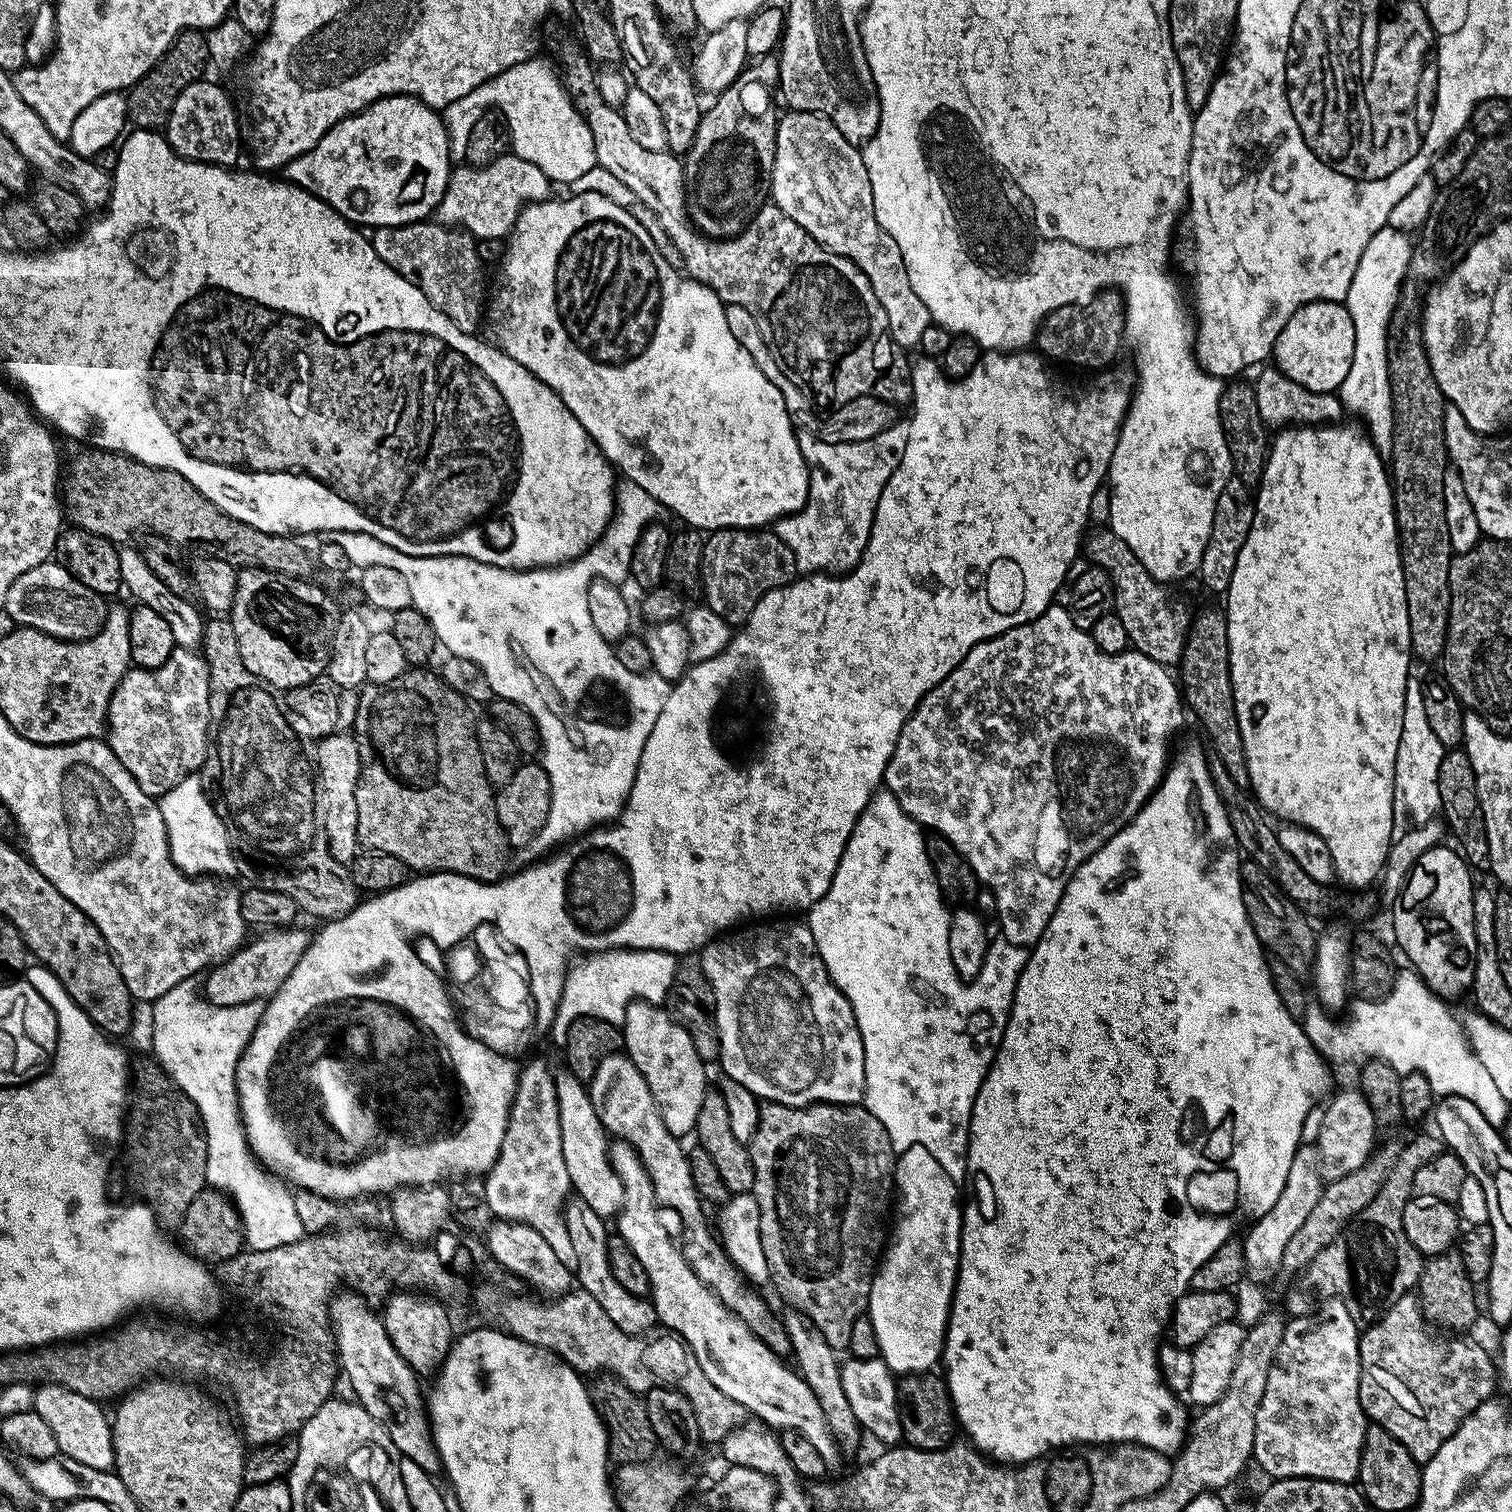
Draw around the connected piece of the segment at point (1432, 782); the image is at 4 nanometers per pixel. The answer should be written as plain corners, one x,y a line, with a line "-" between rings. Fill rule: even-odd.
1416,678
1409,679
1406,686
1406,702
1402,710
1402,738
1398,738
1398,758
1394,762
1394,810
1392,811
1392,839
1402,838
1410,830
1421,828
1426,822
1438,816
1440,812
1440,795
1438,794
1438,766
1442,766
1442,758
1446,749
1442,742
1430,730
1430,722
1426,718
1426,709
1422,703
1423,683

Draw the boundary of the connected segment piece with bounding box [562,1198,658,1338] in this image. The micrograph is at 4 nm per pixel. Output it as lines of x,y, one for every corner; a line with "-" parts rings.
572,1198
563,1205
563,1215
566,1230
569,1232
573,1254
577,1256
577,1266
574,1269
575,1279
579,1287
596,1299
598,1306
610,1314
610,1322
618,1326
633,1338
640,1338
643,1332
648,1332
652,1327
657,1327
656,1311
647,1299
630,1294
618,1286
618,1278
610,1270
608,1261
608,1242
610,1232
604,1229
605,1217
594,1211
590,1205
579,1198

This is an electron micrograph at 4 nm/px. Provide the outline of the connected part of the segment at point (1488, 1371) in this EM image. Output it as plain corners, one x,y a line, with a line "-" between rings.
1409,1294
1398,1298
1392,1309
1360,1337
1360,1405
1364,1408
1365,1417
1398,1438
1398,1442
1402,1442
1418,1462
1431,1460
1438,1446
1454,1435
1457,1426
1471,1416
1482,1401
1493,1395
1492,1387
1498,1384
1498,1372
1493,1361
1491,1364
1482,1353
1476,1352
1474,1341
1456,1338
1453,1344
1444,1345
1428,1331
1430,1328
1419,1299

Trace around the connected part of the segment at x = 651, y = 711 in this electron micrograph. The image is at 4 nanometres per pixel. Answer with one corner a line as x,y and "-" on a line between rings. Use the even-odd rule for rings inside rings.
624,480
615,494
616,509
608,529
591,550
571,561
570,567
521,570
490,566
461,556
411,556
402,554
402,550
392,551
396,570
400,566
398,574
410,585
412,607
430,618
434,634
438,634
448,653
478,662
490,682
493,697
518,702
536,720
544,756
542,766
550,778
552,797
546,822
526,848
532,858
543,857
557,846
619,817
634,786
646,738
650,738
650,730
654,730
654,722
658,722
658,714
662,714
671,692
671,681
653,672
632,672
618,662
615,647
598,634
587,606
585,581
617,578
623,572
625,575
632,567
632,547
649,524
661,519
660,504
633,480
-
571,568
584,578
583,582
572,576

